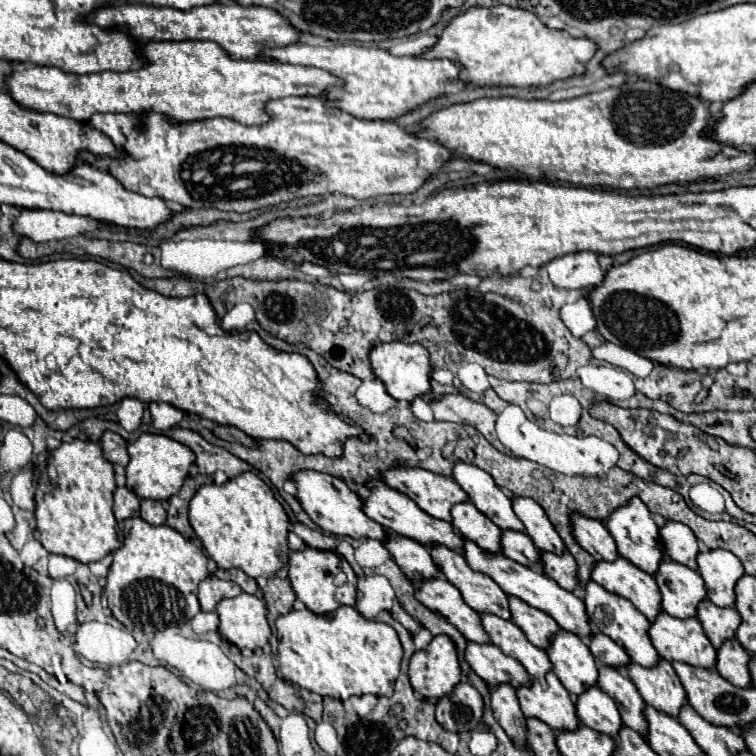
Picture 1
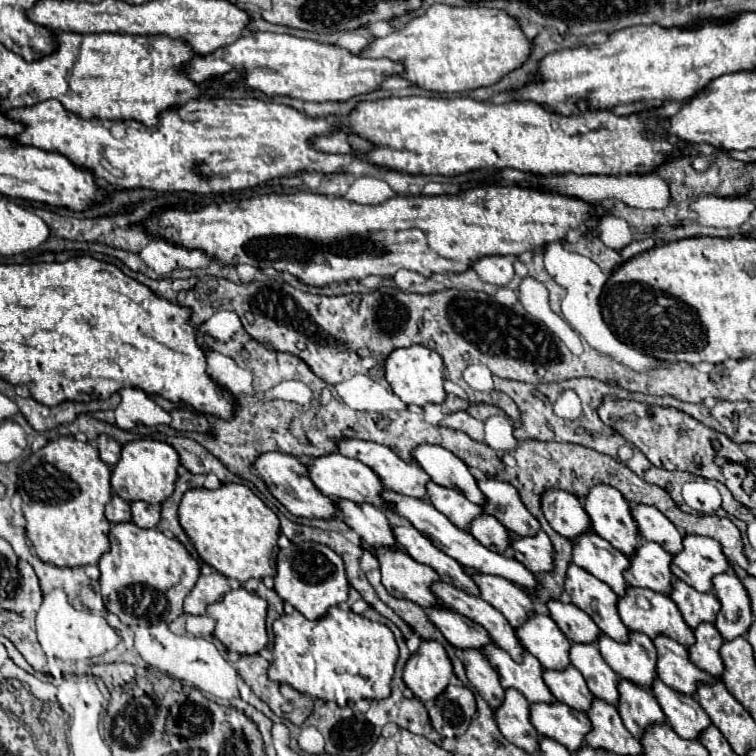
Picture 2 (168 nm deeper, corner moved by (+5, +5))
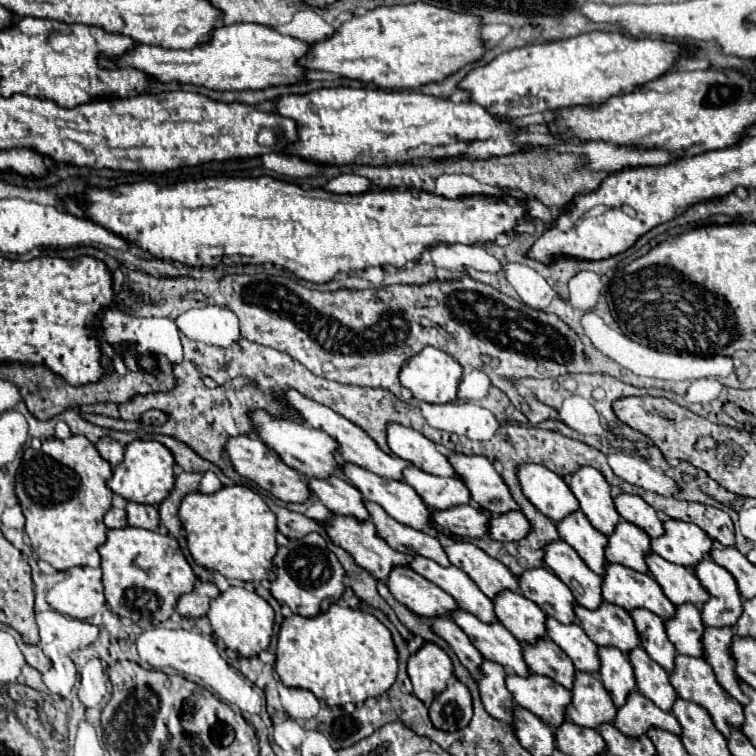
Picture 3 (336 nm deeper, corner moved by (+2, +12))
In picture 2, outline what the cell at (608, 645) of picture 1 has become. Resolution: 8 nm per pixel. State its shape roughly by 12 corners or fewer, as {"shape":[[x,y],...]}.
{"shape":[[558,599],[550,617],[572,643],[594,643],[600,629],[582,609]]}

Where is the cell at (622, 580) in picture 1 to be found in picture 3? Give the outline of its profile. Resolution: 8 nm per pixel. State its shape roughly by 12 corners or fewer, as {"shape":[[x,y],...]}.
{"shape":[[581,510],[557,524],[565,540],[593,572],[605,576],[609,540]]}

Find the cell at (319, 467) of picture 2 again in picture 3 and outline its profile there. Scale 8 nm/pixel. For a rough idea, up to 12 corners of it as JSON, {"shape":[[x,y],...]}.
{"shape":[[253,412],[259,438],[305,478],[341,474],[337,440]]}

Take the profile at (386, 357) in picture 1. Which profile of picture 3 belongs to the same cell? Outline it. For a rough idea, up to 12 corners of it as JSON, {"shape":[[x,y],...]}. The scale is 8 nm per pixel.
{"shape":[[425,346],[399,372],[421,402],[457,398],[463,368]]}

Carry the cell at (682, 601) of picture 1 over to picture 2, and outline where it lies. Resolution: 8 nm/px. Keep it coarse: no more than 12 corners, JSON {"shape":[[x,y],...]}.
{"shape":[[640,541],[626,583],[668,595],[672,555]]}

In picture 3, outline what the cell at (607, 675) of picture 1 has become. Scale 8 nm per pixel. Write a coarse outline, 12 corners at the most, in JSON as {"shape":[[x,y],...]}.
{"shape":[[547,616],[547,636],[575,670],[599,672],[599,646],[577,624]]}

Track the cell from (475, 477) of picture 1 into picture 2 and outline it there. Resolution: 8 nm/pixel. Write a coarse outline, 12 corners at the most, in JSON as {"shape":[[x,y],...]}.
{"shape":[[418,445],[414,461],[442,487],[484,505],[474,475],[440,445]]}

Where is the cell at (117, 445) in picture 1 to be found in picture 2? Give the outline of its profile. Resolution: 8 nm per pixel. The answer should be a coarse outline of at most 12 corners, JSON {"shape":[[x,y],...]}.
{"shape":[[100,435],[96,447],[100,459],[116,465],[120,443],[110,435]]}

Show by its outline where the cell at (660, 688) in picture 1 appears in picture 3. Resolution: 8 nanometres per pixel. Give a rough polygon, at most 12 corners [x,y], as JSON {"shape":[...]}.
{"shape":[[605,602],[597,612],[575,606],[597,646],[623,654],[641,646],[631,614]]}

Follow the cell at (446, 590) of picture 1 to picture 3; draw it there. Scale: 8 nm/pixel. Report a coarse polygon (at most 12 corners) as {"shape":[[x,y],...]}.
{"shape":[[371,520],[325,522],[329,538],[381,582],[413,556],[389,548]]}

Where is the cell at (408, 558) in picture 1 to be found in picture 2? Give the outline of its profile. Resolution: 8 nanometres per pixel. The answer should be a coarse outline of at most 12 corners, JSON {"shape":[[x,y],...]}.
{"shape":[[334,499],[342,521],[372,547],[396,547],[384,509]]}

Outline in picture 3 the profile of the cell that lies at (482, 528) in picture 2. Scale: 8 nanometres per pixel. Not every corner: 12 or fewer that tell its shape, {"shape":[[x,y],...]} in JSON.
{"shape":[[465,504],[435,510],[437,526],[461,538],[489,536],[489,514]]}

